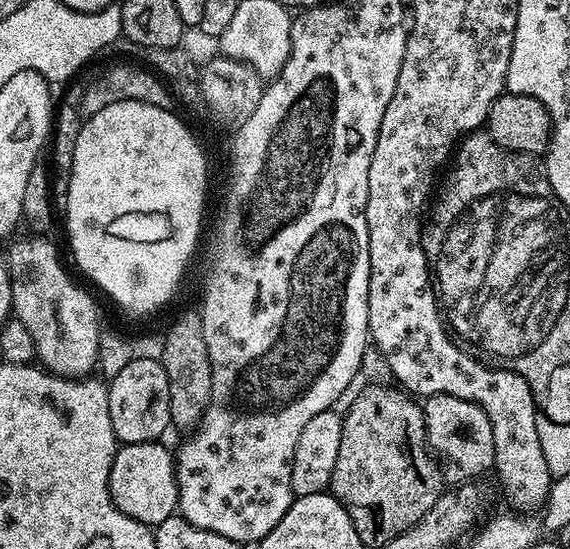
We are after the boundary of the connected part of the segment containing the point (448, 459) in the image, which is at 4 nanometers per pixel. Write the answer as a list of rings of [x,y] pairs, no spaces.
[[[432,394],[425,399],[422,415],[426,425],[426,441],[431,451],[440,455],[442,476],[447,483],[469,482],[477,479],[479,477],[477,474],[489,471],[493,467],[492,420],[488,420],[488,412],[484,412],[484,408],[468,400],[460,400],[456,396]]]

